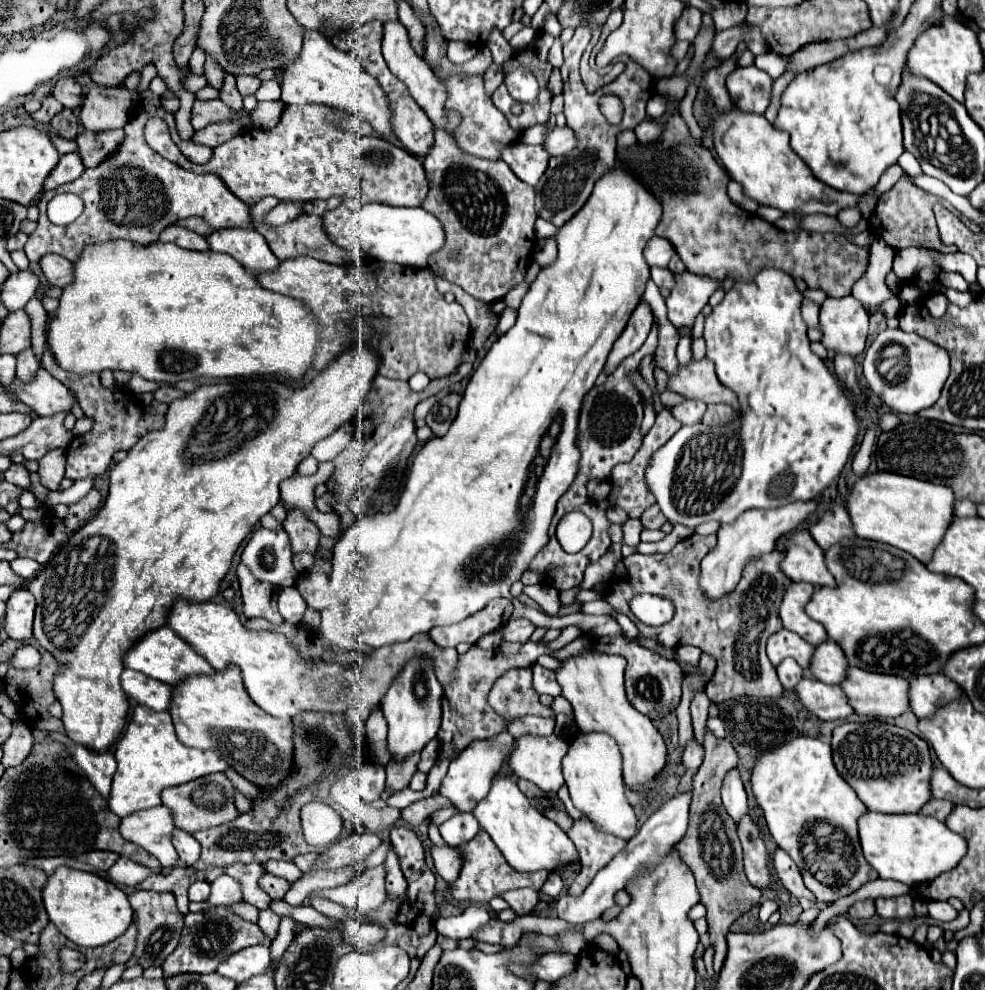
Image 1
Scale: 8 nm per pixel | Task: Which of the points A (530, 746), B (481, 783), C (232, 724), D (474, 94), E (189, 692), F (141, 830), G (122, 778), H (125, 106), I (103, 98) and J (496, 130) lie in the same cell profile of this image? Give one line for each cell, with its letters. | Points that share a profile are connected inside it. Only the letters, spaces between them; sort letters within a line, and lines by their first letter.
A
B
C E
D J
F
G
H I

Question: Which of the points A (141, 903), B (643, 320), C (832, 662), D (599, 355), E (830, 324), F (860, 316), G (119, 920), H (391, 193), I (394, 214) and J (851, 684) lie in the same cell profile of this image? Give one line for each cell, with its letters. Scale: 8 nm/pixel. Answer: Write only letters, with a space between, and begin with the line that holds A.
A
B
C
D
E F
G
H
I
J

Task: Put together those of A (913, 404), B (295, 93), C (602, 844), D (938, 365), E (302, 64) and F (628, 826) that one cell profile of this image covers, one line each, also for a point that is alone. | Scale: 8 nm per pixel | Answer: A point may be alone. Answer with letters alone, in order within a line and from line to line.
A D
B E
C
F

